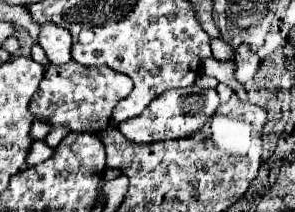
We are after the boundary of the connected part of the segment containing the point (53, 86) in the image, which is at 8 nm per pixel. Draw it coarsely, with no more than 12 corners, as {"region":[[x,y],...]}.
{"region":[[75,59],[45,67],[31,113],[99,133],[131,79]]}

